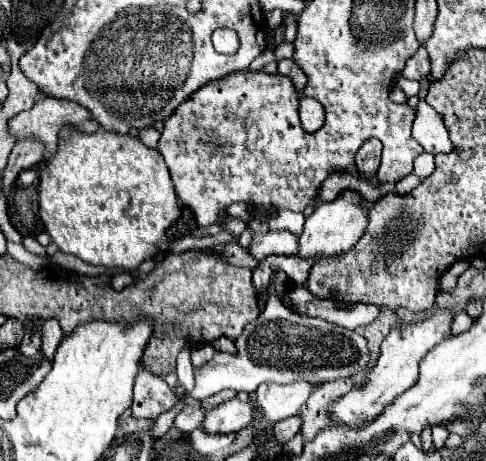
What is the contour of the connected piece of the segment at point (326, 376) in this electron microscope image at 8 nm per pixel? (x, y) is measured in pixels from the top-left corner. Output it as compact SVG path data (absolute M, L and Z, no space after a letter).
M271 292L261 310L259 318L243 328L243 334L235 340L237 354L215 352L213 360L195 368L195 386L187 392L179 382L173 388L173 394L217 394L225 388L235 392L253 394L261 382L291 384L297 380L309 384L323 384L337 378L349 378L355 370L363 368L369 360L367 340L353 330L343 330L321 318L301 316L285 308L279 298Z

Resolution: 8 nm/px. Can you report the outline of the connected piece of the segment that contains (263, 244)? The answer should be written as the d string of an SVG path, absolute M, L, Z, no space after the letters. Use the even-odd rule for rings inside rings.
M279 230L279 232L267 232L267 234L255 234L253 242L249 246L251 254L257 260L263 260L269 254L295 254L295 246L299 236L291 234L289 230Z

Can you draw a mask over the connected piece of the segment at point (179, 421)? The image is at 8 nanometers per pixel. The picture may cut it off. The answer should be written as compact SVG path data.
M185 406L179 416L175 418L173 426L177 430L183 430L183 432L193 432L195 428L199 428L203 424L203 418L205 418L205 410L203 408L193 408L193 406Z

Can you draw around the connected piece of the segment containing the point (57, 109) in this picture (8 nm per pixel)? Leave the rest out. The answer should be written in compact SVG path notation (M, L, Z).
M61 98L37 100L31 110L21 112L9 120L9 128L17 138L29 134L41 138L41 142L47 146L47 154L57 152L59 130L65 124L73 124L75 128L87 134L93 134L99 128L99 124L91 118L91 112L87 108Z

